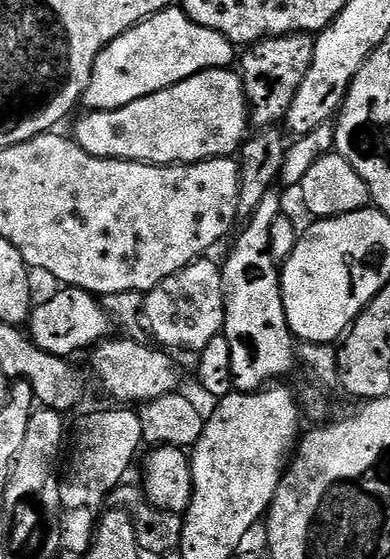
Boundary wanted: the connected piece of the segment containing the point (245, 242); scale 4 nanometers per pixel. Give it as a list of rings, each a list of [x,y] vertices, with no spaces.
[[[272,190],[262,197],[258,209],[239,228],[240,236],[231,240],[232,248],[228,251],[224,263],[220,267],[220,289],[224,297],[224,330],[222,334],[226,341],[230,341],[230,369],[232,370],[232,385],[237,392],[255,393],[271,379],[280,379],[292,371],[292,366],[297,366],[297,348],[294,346],[294,336],[288,329],[282,289],[280,288],[280,272],[278,261],[272,256],[272,230],[274,221],[285,210],[284,203],[280,200],[279,190]]]

